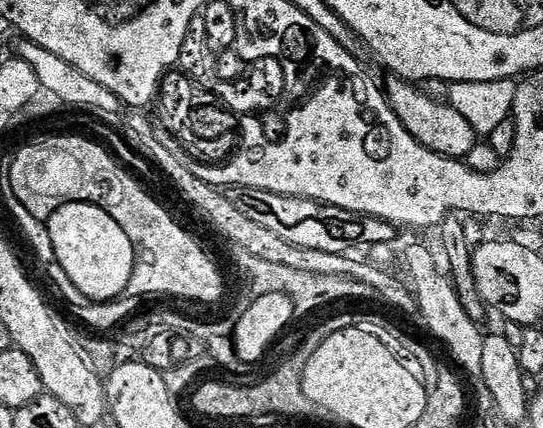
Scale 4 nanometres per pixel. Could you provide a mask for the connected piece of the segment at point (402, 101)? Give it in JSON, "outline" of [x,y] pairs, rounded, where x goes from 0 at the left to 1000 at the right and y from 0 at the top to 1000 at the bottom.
{"outline":[[[718,180],[713,187],[707,194],[707,220],[718,234],[718,252],[726,257],[744,301],[751,301],[755,318],[773,339],[807,362],[820,362],[823,371],[856,374],[873,343],[877,318],[869,292],[862,292],[862,283],[847,273],[843,257],[829,248],[827,238],[805,241],[796,224],[777,215],[775,201],[757,194],[753,185]]]}

